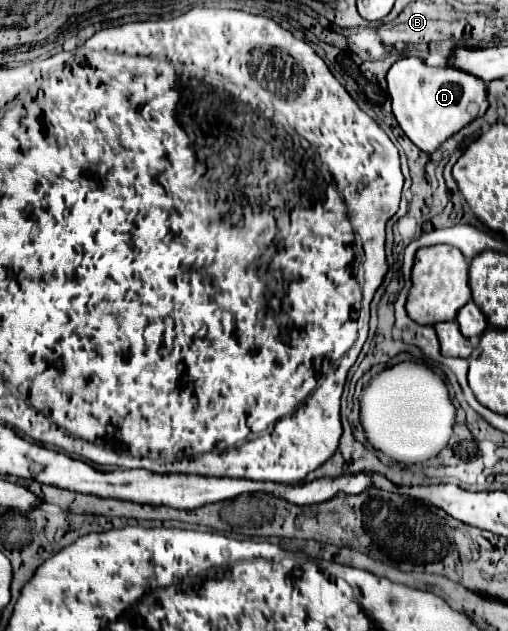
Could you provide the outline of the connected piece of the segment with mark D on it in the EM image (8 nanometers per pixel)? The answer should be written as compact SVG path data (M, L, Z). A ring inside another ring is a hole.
M419 57L395 61L387 73L387 83L399 127L425 153L433 153L443 141L481 117L489 107L487 89L481 79L453 67L427 67Z

